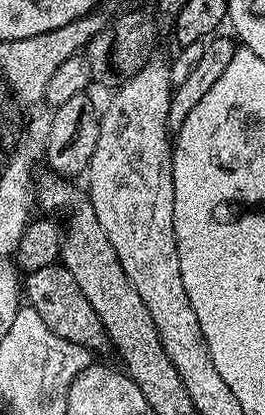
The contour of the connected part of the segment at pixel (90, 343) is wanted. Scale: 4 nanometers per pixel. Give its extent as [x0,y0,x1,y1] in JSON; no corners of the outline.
[25,264,108,352]

